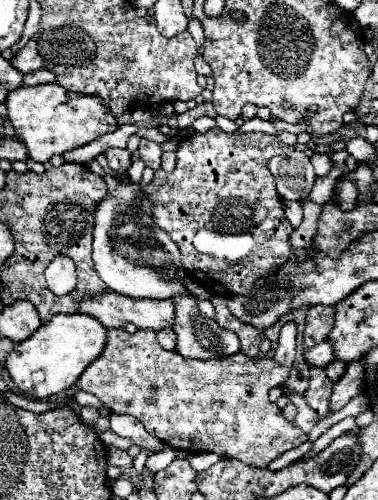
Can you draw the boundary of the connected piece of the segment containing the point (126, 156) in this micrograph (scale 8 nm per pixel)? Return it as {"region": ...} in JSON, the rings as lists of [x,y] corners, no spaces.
{"region":[[[110,147],[110,149],[104,151],[104,157],[106,157],[108,165],[118,173],[126,173],[128,167],[130,167],[130,153],[126,149]]]}

